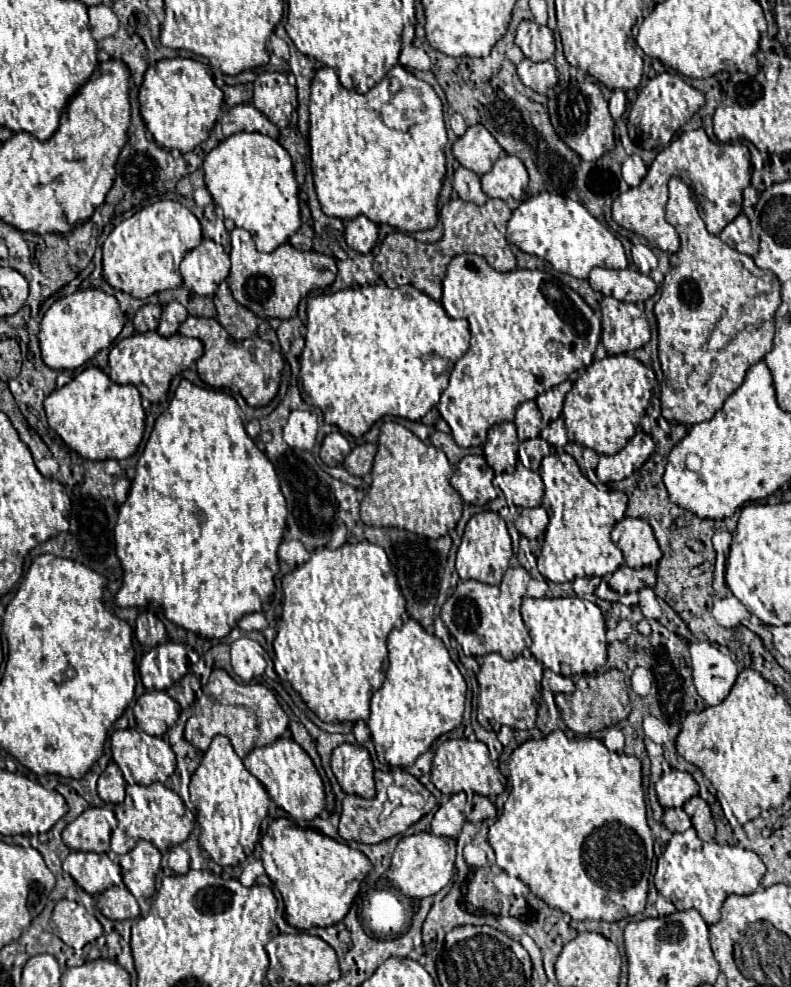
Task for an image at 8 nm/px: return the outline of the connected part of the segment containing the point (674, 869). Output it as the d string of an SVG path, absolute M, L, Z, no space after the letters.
M691 827L685 833L673 833L673 837L669 839L663 855L657 861L655 887L679 911L687 911L693 907L709 925L713 925L721 919L723 901L731 893L753 893L759 887L763 875L765 863L755 851L747 851L733 845L719 845L715 841L703 841Z

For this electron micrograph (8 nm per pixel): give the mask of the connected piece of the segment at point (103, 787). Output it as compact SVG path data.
M111 761L107 769L99 775L97 792L105 803L123 803L125 799L125 779L121 769Z

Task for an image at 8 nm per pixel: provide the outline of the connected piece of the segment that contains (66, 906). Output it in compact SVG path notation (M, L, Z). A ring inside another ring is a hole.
M77 886L77 900L61 899L51 915L53 932L69 947L83 949L103 935L103 927L94 916L94 899Z

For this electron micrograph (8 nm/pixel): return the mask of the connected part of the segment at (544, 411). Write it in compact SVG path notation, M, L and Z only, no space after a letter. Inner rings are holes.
M565 381L553 389L549 389L547 393L539 395L535 401L541 409L541 415L543 415L543 421L553 421L561 415L561 407L563 407L563 399L567 395L567 391L571 389L571 383Z

